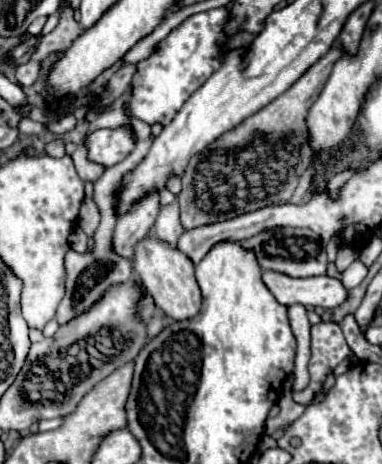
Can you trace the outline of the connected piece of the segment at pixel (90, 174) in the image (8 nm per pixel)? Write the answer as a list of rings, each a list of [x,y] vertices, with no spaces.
[[[78,146],[76,152],[72,154],[72,160],[74,160],[74,166],[76,166],[76,172],[82,180],[90,180],[90,182],[96,182],[102,172],[106,170],[104,166],[98,166],[96,162],[90,162],[88,160],[88,154],[86,154],[86,146]]]

